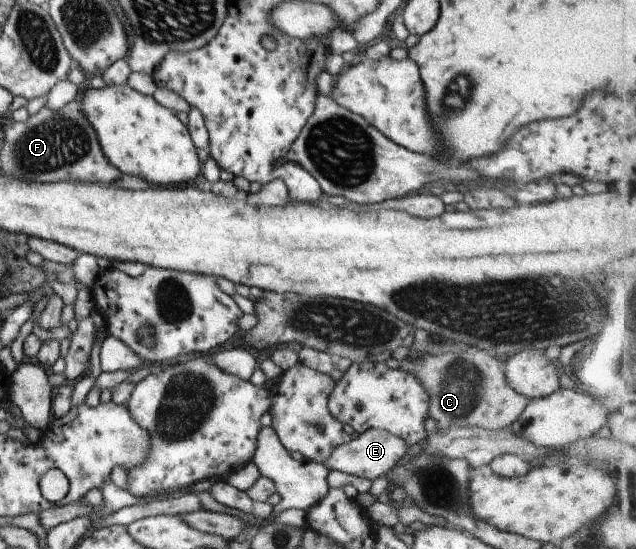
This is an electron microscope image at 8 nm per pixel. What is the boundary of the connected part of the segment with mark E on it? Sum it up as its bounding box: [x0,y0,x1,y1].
[323,429,410,481]

